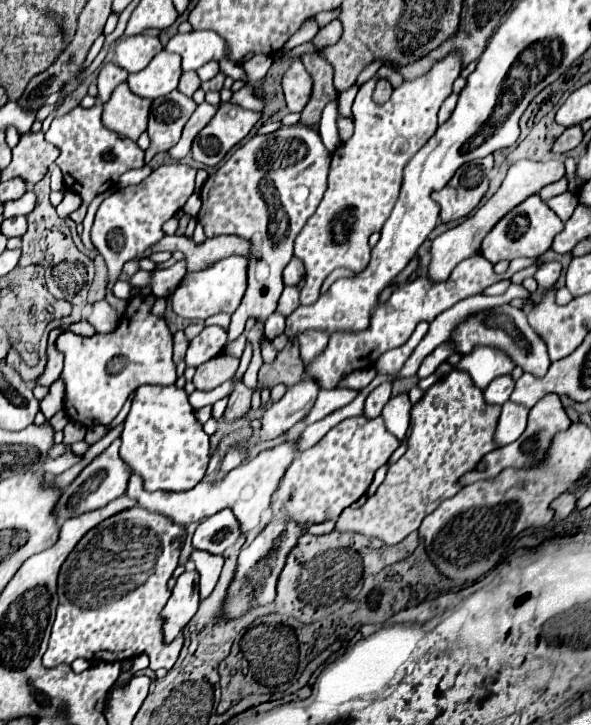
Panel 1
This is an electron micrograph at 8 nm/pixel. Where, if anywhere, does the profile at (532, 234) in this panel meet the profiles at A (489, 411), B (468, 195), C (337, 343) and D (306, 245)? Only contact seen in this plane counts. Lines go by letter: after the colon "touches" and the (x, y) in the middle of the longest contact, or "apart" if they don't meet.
A: apart
B: apart
C: touches (522, 257)
D: apart

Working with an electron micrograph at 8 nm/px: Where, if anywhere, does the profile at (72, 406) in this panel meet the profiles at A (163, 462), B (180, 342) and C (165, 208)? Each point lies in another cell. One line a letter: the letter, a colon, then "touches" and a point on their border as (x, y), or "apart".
A: touches (155, 384)
B: touches (172, 350)
C: touches (126, 308)

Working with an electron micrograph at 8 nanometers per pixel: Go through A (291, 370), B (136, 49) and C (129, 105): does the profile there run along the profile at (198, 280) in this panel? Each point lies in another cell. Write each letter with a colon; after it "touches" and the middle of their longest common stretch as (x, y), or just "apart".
A: apart
B: apart
C: apart

